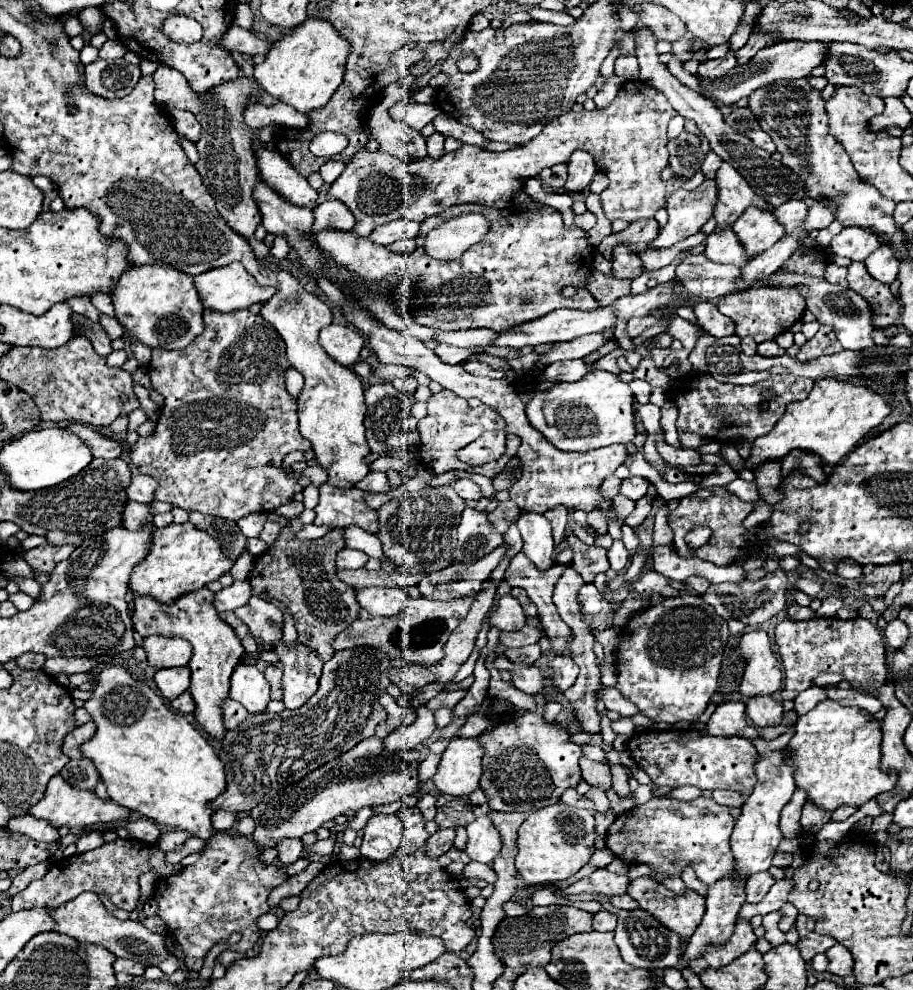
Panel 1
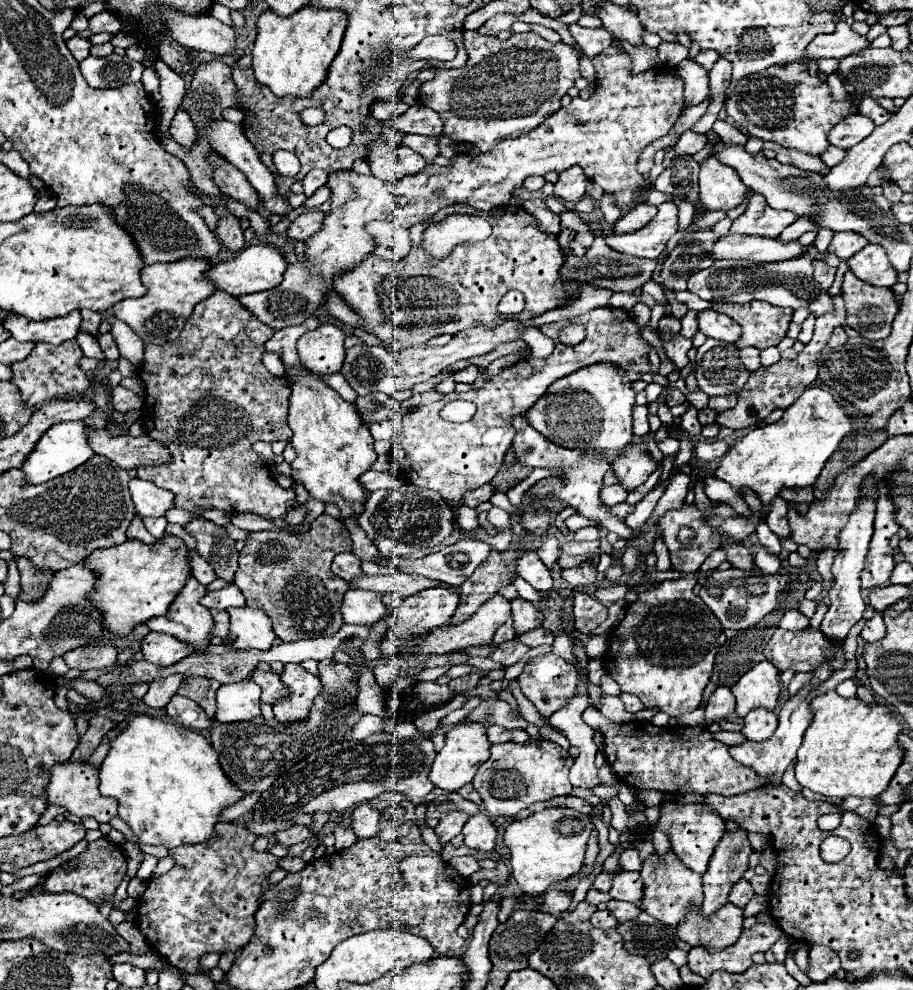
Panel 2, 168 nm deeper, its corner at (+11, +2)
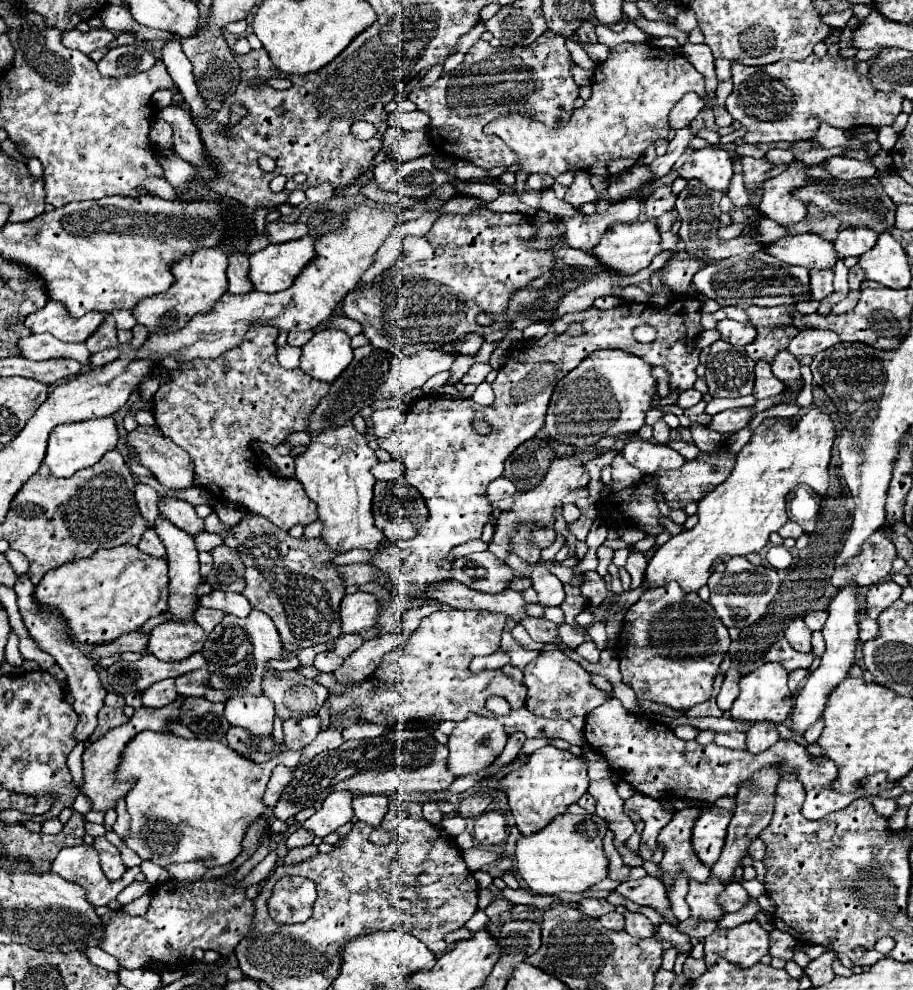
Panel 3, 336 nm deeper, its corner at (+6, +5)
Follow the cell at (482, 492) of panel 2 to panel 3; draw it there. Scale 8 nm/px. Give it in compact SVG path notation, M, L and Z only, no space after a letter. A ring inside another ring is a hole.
M498 477L498 479L494 479L494 481L488 485L488 493L486 493L486 497L488 497L488 501L490 501L492 505L496 505L500 499L504 499L504 497L512 497L514 493L516 493L514 483L508 481L506 477Z

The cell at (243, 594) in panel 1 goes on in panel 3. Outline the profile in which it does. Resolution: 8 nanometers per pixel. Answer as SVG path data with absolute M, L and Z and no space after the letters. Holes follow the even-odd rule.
M212 591L210 595L200 597L200 605L210 607L210 609L220 609L220 611L232 613L236 617L248 617L248 613L252 609L244 595L226 593L226 591Z

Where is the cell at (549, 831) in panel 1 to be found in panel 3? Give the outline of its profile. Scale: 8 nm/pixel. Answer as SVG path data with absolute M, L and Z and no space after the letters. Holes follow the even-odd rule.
M564 813L540 833L518 839L516 869L528 889L536 895L554 895L562 891L582 893L608 877L608 859L604 857L604 835L606 823L596 813Z

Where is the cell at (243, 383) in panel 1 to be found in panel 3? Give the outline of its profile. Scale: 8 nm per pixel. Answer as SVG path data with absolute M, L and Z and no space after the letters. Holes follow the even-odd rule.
M254 325L240 347L220 355L218 359L180 363L182 371L170 371L170 381L166 381L154 395L154 417L160 431L190 453L196 469L196 485L214 491L218 499L240 503L250 513L262 515L276 527L288 531L294 525L316 521L316 503L308 499L304 487L296 479L276 479L264 463L256 461L250 445L252 441L280 445L290 433L304 431L312 409L328 393L330 385L304 375L302 369L282 369L276 361L276 337L276 327Z

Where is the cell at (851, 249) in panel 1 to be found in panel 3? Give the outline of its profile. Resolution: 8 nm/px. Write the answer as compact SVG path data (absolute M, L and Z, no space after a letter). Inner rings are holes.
M848 227L838 233L834 247L842 257L850 257L850 255L860 257L868 249L872 249L876 245L876 241L878 241L876 231L872 231L868 227Z

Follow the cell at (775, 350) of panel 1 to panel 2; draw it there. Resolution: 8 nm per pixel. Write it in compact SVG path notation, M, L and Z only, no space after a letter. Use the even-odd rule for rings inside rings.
M771 346L771 348L761 350L761 364L763 364L763 366L771 366L771 364L775 364L775 362L779 362L779 360L781 360L781 356L779 356L777 346Z

